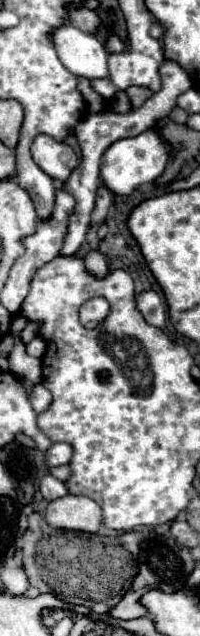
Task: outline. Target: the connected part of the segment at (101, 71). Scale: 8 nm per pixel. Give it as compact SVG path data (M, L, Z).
M64 25L52 33L62 65L76 77L100 79L108 75L108 53L90 33Z

